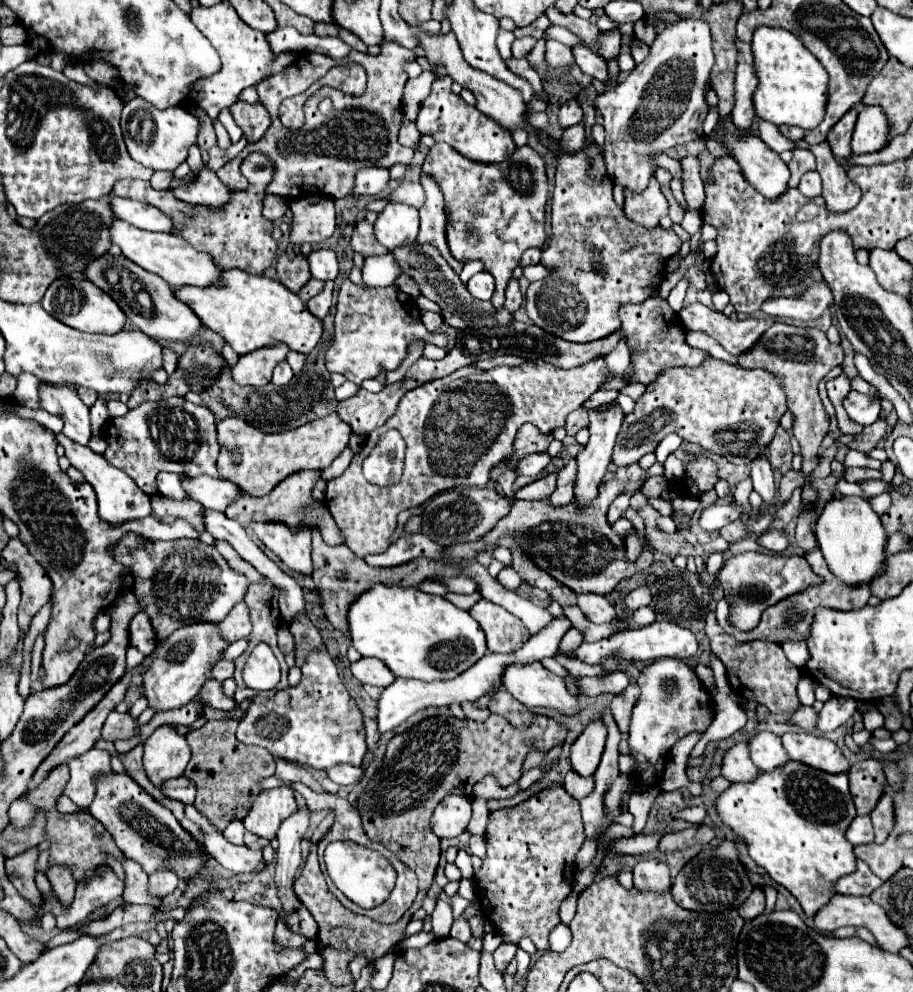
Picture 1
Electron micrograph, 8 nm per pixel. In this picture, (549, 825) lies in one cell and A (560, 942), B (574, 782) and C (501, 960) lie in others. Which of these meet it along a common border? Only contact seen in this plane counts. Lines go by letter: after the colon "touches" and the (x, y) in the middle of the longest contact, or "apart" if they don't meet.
A: touches (551, 931)
B: touches (569, 793)
C: touches (511, 942)

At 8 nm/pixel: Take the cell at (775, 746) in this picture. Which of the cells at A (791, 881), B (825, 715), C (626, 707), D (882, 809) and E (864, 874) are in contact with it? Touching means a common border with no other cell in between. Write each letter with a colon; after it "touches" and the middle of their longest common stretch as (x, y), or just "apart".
A: touches (777, 767)
B: apart
C: apart
D: apart
E: apart

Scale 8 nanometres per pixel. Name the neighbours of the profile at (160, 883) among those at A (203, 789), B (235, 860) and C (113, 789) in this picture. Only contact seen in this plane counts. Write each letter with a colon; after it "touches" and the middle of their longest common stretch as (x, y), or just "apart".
A: apart
B: apart
C: touches (166, 868)

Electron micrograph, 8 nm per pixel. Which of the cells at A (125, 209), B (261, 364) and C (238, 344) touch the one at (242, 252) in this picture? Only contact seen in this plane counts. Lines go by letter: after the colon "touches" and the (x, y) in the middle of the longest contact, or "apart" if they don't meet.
A: touches (149, 204)
B: apart
C: touches (243, 270)

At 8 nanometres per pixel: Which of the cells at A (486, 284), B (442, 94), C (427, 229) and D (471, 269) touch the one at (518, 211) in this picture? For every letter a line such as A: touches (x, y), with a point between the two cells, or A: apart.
A: touches (494, 282)
B: touches (474, 160)
C: touches (446, 216)
D: touches (477, 260)

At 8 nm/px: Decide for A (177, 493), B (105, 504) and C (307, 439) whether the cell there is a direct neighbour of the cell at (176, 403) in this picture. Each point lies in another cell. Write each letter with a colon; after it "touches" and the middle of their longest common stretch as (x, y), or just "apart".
A: touches (165, 471)
B: touches (127, 476)
C: touches (219, 450)

